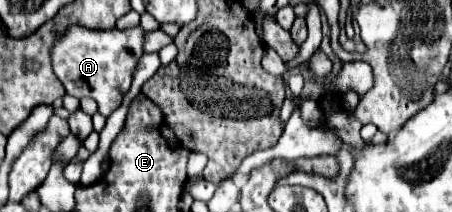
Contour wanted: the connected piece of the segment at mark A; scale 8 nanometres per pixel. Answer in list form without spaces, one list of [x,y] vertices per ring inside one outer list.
[[[71,27],[65,37],[55,43],[53,71],[65,85],[67,95],[77,99],[91,97],[97,101],[99,113],[109,117],[121,103],[131,87],[131,75],[143,55],[143,29],[131,27],[125,31],[107,29],[93,31],[85,27]]]

